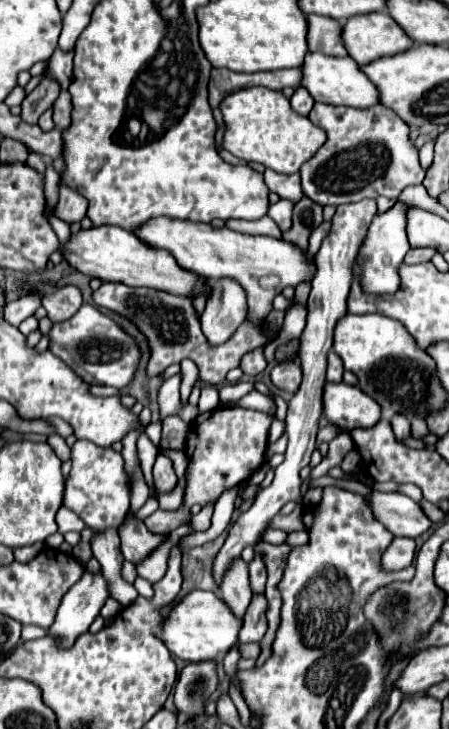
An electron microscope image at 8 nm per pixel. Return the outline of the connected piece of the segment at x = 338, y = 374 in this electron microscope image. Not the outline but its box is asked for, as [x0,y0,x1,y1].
[326,351,344,383]

